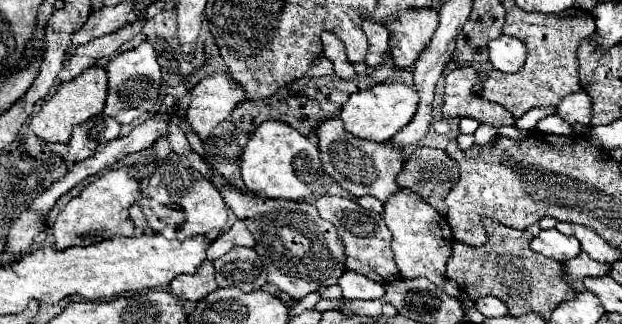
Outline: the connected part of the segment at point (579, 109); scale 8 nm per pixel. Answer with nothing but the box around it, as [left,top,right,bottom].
[557,91,591,125]

